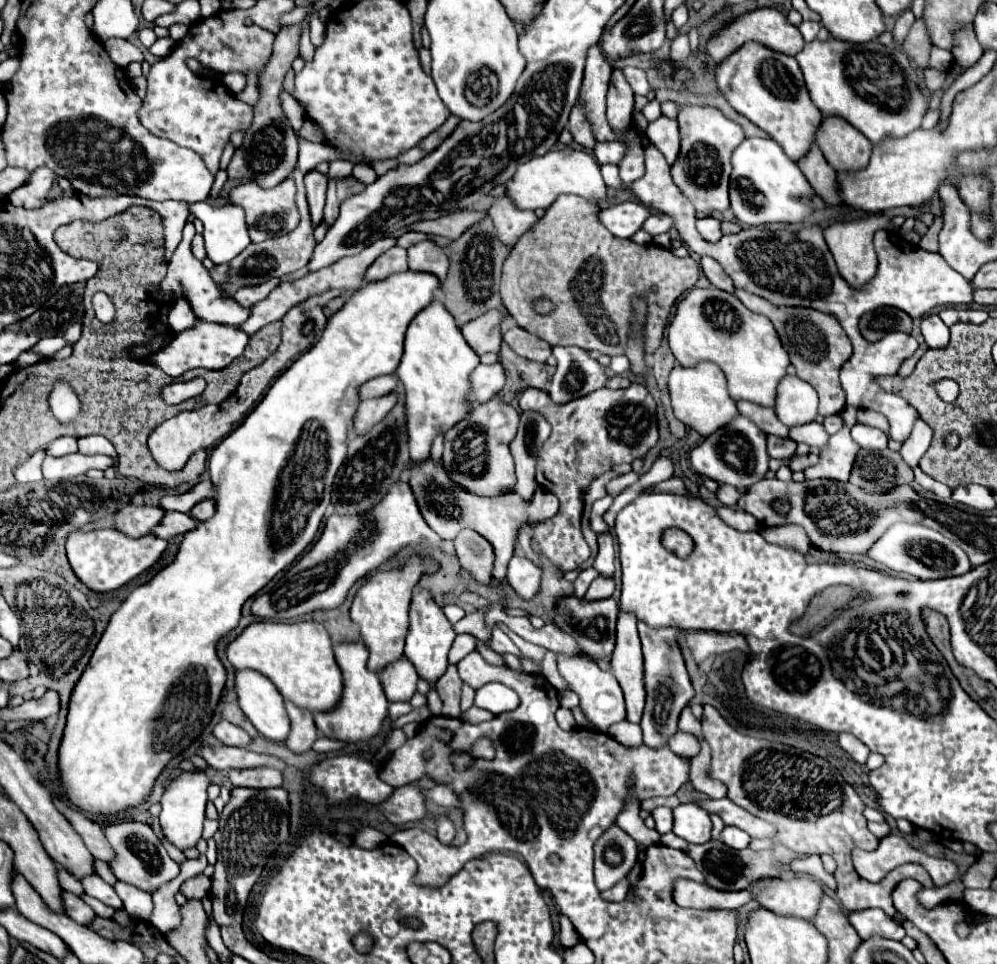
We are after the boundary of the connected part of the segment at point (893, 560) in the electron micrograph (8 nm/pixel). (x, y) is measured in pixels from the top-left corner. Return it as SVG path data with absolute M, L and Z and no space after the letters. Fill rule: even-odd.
M896 523L892 525L872 547L866 555L892 571L912 575L916 579L942 579L952 575L964 575L972 569L966 553L942 533L924 527L924 525L910 525L910 523Z

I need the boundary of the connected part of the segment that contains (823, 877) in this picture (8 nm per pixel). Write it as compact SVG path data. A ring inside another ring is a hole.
M810 855L806 859L796 859L794 861L794 867L792 867L794 873L804 873L804 875L810 875L810 877L816 877L818 881L822 881L824 885L828 885L832 891L836 891L836 879L832 873L828 873L824 867L822 867L822 861L818 855Z

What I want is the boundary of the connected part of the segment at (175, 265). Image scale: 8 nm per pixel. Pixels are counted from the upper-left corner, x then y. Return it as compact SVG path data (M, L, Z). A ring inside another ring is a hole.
M186 223L184 227L184 237L178 245L178 249L174 251L170 263L168 263L168 271L166 277L160 281L160 291L162 295L170 295L174 297L174 301L178 299L186 299L188 305L192 307L194 315L206 323L222 323L222 325L236 325L236 323L244 323L250 309L238 307L238 303L234 303L234 299L222 299L222 291L218 291L218 285L212 281L208 269L204 269L204 265L192 255L190 251L190 243L194 237L194 225Z

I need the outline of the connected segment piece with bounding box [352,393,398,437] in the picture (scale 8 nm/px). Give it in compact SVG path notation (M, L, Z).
M396 393L378 397L378 399L366 399L366 401L362 401L360 407L358 407L356 419L354 419L354 431L352 433L356 437L366 435L376 423L380 423L392 411L392 407L396 405L396 401L398 401Z

